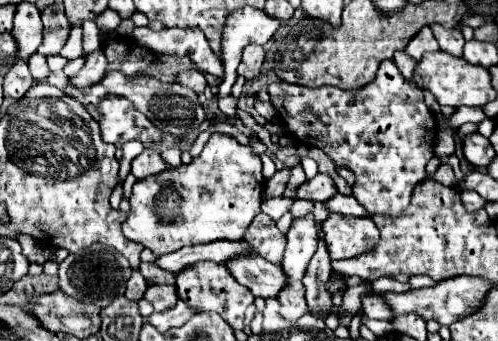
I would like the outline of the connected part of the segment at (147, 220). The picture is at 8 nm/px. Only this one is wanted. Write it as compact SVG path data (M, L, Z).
M211 134L203 152L193 158L191 164L181 164L179 168L169 168L165 172L159 172L157 176L135 182L131 192L131 212L121 224L121 230L129 240L143 244L155 256L175 252L183 246L207 244L213 240L239 242L243 240L253 216L261 212L263 186L265 178L261 176L261 158L253 154L249 146L239 144L233 136Z

